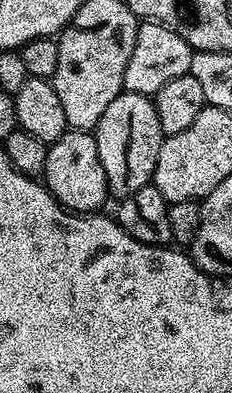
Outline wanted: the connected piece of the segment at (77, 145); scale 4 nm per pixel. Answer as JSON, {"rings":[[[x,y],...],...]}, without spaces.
{"rings":[[[67,129],[55,142],[47,145],[46,163],[41,177],[63,210],[75,214],[101,211],[108,199],[104,164],[100,164],[100,152],[96,152],[96,140],[93,133],[85,130]]]}

